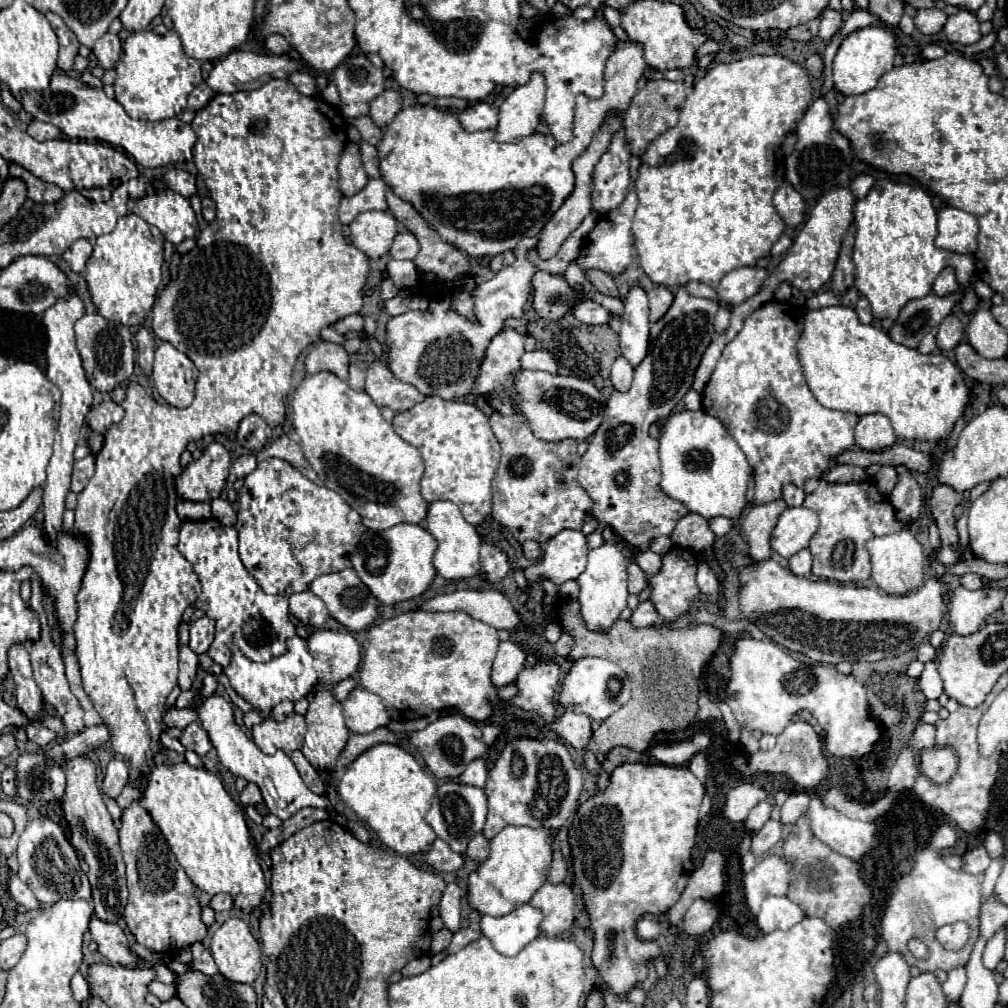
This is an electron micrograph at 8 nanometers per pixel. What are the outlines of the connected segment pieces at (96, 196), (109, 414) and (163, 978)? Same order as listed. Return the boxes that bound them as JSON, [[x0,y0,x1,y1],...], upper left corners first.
[[81,188,112,202],[87,399,123,433],[153,963,175,983]]

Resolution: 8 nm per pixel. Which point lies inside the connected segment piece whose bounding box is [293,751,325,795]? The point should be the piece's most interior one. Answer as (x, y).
(311, 776)

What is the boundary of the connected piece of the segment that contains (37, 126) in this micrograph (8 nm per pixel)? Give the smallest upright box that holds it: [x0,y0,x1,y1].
[27,121,61,141]

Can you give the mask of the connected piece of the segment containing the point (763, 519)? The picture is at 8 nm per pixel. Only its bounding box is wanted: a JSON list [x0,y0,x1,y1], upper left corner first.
[741,499,787,563]

